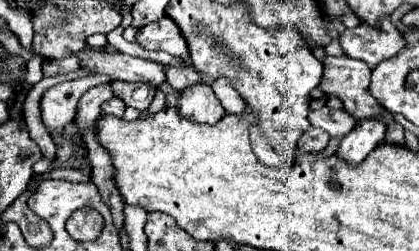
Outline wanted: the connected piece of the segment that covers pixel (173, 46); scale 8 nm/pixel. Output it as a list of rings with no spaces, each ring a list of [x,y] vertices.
[[[161,17],[155,23],[149,23],[141,27],[135,35],[135,41],[145,47],[145,49],[155,49],[155,51],[167,51],[175,57],[187,59],[189,57],[189,47],[185,37],[181,35],[181,29],[171,17]]]

